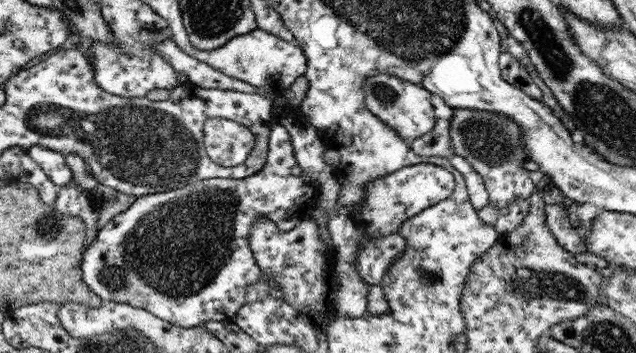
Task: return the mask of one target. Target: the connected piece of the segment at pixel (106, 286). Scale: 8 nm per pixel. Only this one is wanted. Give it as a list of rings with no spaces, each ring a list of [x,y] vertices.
[[[278,123],[271,127],[267,160],[265,161],[264,167],[256,175],[245,177],[244,180],[215,177],[214,179],[199,180],[194,184],[180,187],[180,189],[170,192],[144,195],[138,198],[137,201],[134,201],[134,204],[130,205],[126,211],[116,215],[110,222],[107,222],[106,226],[98,230],[97,236],[94,238],[94,245],[86,246],[86,251],[84,251],[84,257],[82,257],[82,263],[79,267],[82,274],[82,281],[90,288],[90,291],[98,296],[104,303],[120,302],[138,309],[145,309],[155,317],[163,321],[168,321],[171,325],[176,325],[180,328],[190,329],[192,327],[200,327],[216,319],[224,322],[234,321],[238,310],[248,302],[245,298],[247,288],[253,283],[263,281],[264,279],[264,273],[254,262],[249,245],[249,235],[252,230],[252,224],[254,224],[256,220],[260,220],[260,218],[268,218],[270,222],[278,226],[278,229],[290,231],[290,229],[293,229],[301,221],[312,219],[316,212],[317,196],[318,193],[315,190],[315,186],[308,183],[307,175],[296,161],[290,134],[281,123]]]

